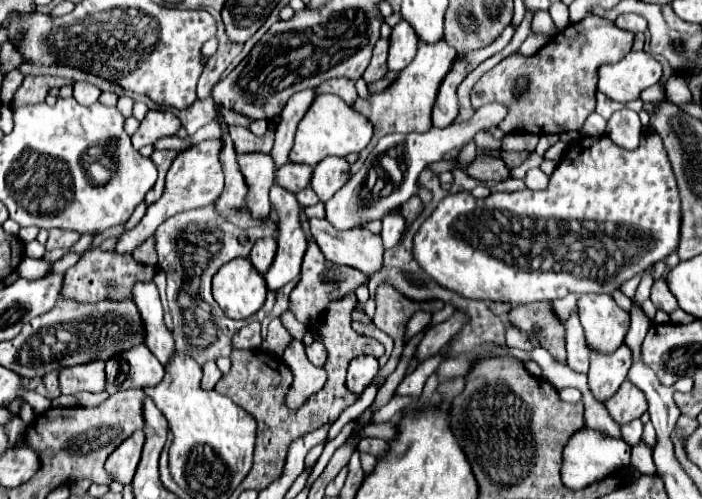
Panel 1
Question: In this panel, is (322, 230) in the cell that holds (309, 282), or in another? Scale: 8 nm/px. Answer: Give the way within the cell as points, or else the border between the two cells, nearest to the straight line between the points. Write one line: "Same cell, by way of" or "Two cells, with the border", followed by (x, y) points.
Two cells, with the border (313, 239), (329, 262), (336, 263), (337, 266), (353, 267), (353, 270), (361, 271), (361, 274), (367, 275), (369, 278)

